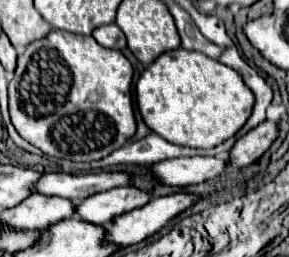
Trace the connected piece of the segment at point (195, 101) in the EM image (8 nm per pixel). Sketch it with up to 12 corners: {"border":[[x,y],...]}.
{"border":[[184,47],[136,83],[142,119],[212,149],[254,103],[242,75]]}

